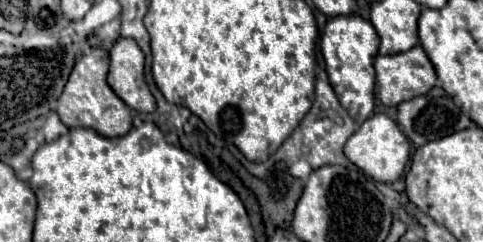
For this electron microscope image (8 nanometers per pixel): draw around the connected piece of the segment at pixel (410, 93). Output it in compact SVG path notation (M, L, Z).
M417 44L407 52L399 54L387 54L387 56L377 56L375 58L375 80L377 80L377 96L385 106L397 106L399 102L405 102L409 98L425 94L429 88L435 86L437 74L423 52L423 48Z

